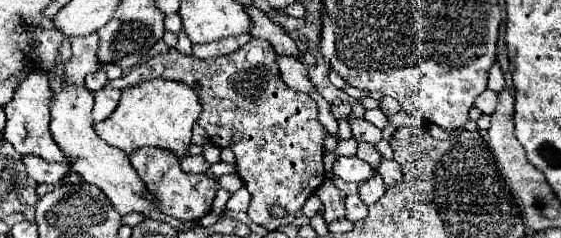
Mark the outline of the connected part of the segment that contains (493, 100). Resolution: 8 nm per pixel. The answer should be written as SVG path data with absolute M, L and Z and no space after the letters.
M487 88L485 92L481 92L481 94L477 96L475 106L477 106L483 114L491 114L491 112L497 108L497 98L499 98L499 94Z

